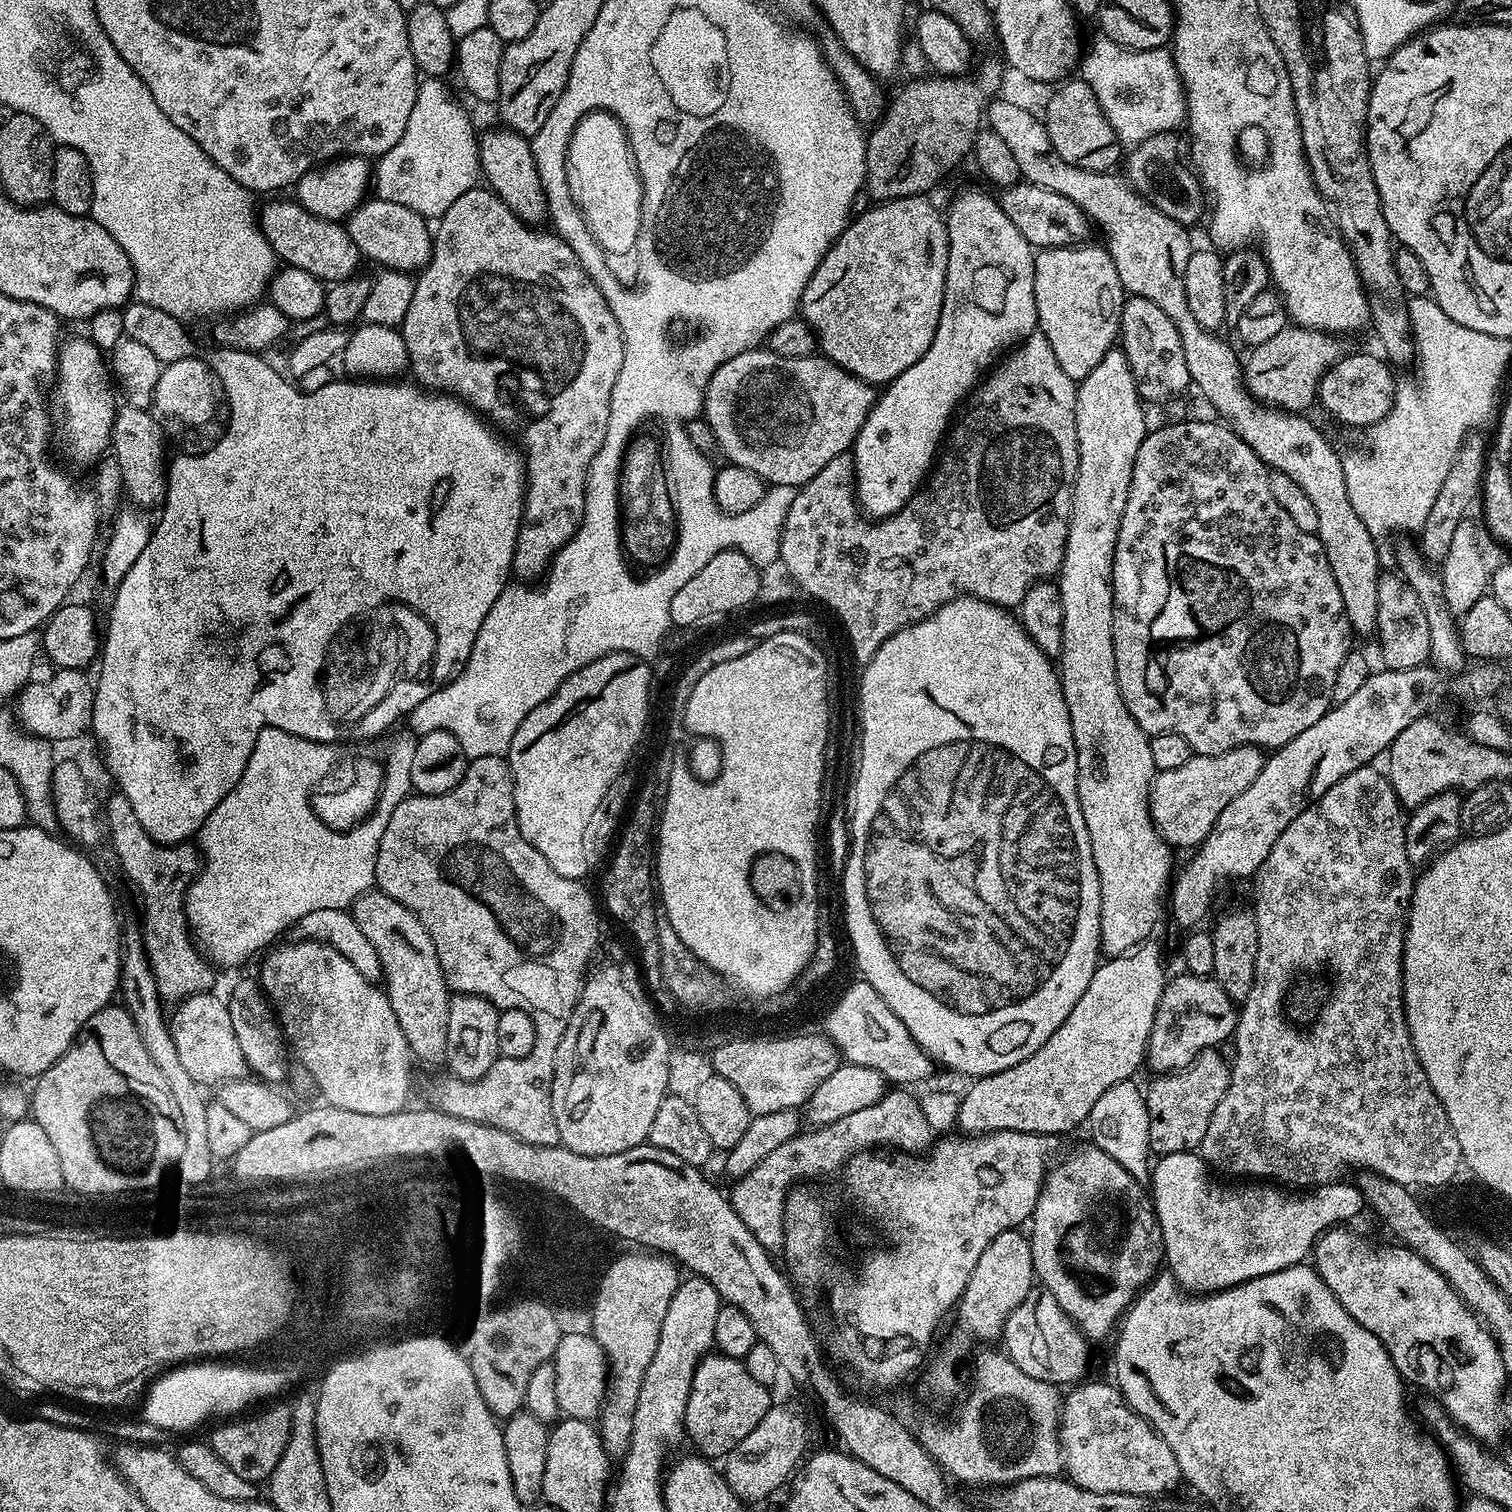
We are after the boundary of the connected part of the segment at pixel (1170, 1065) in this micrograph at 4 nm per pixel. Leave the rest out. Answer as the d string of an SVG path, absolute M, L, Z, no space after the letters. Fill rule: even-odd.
M1179 974L1167 981L1164 985L1164 993L1160 999L1160 1005L1154 1018L1154 1026L1150 1030L1148 1039L1147 1067L1153 1068L1153 1073L1178 1072L1181 1068L1187 1068L1196 1061L1199 1052L1205 1052L1207 1048L1216 1048L1224 1039L1231 1037L1236 1030L1236 1017L1238 1015L1237 1001L1230 999L1226 990L1218 986L1214 978L1207 976L1189 976Z

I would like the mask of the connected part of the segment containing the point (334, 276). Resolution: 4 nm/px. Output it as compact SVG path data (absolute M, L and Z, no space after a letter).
M295 199L272 200L261 207L258 212L258 223L262 234L276 251L277 257L287 267L306 270L314 278L325 282L348 280L357 275L362 255L354 244L343 223L310 214Z

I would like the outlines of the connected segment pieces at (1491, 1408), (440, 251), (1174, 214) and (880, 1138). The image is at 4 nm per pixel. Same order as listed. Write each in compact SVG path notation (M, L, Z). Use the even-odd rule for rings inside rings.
M1348 1226L1329 1228L1316 1241L1314 1267L1322 1282L1326 1282L1334 1298L1342 1302L1346 1314L1350 1314L1354 1322L1366 1326L1366 1330L1370 1330L1370 1334L1382 1342L1401 1380L1411 1387L1413 1384L1421 1388L1424 1394L1437 1400L1449 1418L1481 1444L1496 1446L1492 1444L1502 1443L1508 1432L1504 1383L1510 1380L1510 1373L1504 1369L1500 1348L1492 1333L1484 1327L1484 1321L1465 1304L1450 1282L1446 1282L1446 1278L1434 1270L1434 1266L1415 1256L1409 1248L1395 1243L1375 1244L1350 1229Z
M475 186L466 190L460 198L455 199L450 210L446 210L443 216L439 217L437 224L440 225L435 225L434 228L432 256L415 277L414 298L410 298L410 310L406 310L406 318L402 325L410 372L416 375L413 376L415 383L425 389L459 396L468 407L476 409L489 421L495 422L505 433L517 432L520 435L518 444L526 457L526 491L524 518L520 525L516 549L513 552L512 572L520 575L517 577L521 581L532 582L547 573L548 565L551 564L556 551L580 529L586 506L588 471L606 438L606 430L610 422L610 398L614 390L614 382L618 382L618 370L622 370L624 357L622 330L606 298L602 298L602 290L594 286L590 274L582 270L582 262L574 258L574 250L570 250L570 246L566 246L566 242L562 242L562 238L555 232L551 230L540 232L544 230L525 224L491 188Z
M1172 130L1159 132L1135 145L1129 151L1132 153L1129 156L1127 153L1123 161L1122 172L1132 189L1139 196L1145 196L1158 210L1162 210L1162 214L1174 218L1174 222L1192 226L1200 215L1205 215L1206 193L1199 176L1186 163L1185 157L1184 160L1180 157L1180 140L1176 134Z
M885 1091L883 1098L874 1102L874 1106L862 1106L862 1110L846 1114L846 1118L838 1118L838 1122L790 1138L778 1146L774 1154L762 1158L760 1165L750 1170L750 1174L739 1177L733 1183L736 1185L730 1191L730 1199L738 1218L746 1222L750 1234L758 1238L769 1254L779 1253L783 1249L784 1203L788 1201L788 1194L797 1182L808 1182L804 1180L828 1176L831 1172L839 1173L853 1155L865 1150L887 1146L904 1154L920 1154L933 1143L934 1133L930 1130L930 1122L926 1122L922 1114L919 1099L908 1092L911 1091Z

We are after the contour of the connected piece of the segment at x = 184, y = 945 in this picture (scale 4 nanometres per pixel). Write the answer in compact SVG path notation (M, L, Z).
M113 794L108 801L103 801L102 808L106 813L106 836L112 839L116 860L125 878L140 895L138 923L144 934L144 949L161 997L168 1002L179 1002L199 992L213 991L217 987L217 969L198 947L188 926L188 916L184 913L184 895L202 867L202 856L197 845L192 842L154 842L154 838L142 830L134 809L122 795Z

